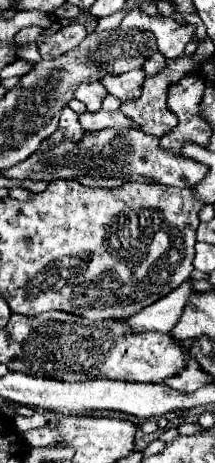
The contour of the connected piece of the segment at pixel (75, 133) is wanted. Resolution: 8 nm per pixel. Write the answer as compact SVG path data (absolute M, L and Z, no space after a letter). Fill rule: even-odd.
M70 106L62 108L60 128L64 128L64 130L68 132L68 138L74 138L74 140L76 140L76 138L80 136L80 132L82 132L82 128L80 128L80 124L78 124L78 116L76 116L76 112L74 112Z

